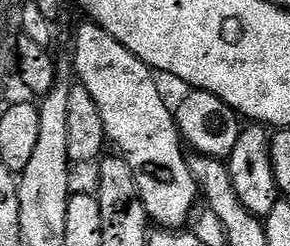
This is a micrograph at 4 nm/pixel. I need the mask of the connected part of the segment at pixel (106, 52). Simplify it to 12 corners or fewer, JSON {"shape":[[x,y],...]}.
{"shape":[[100,25],[74,76],[148,218],[183,229],[201,194],[156,70]]}

